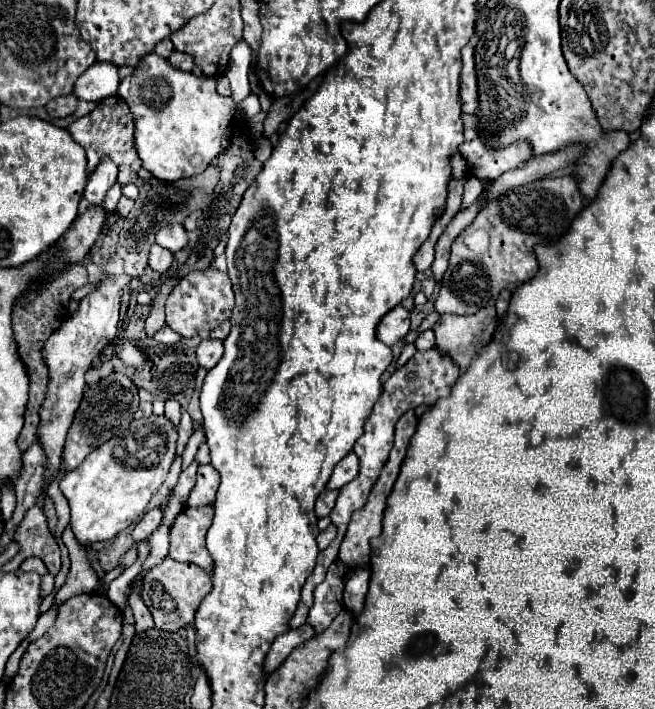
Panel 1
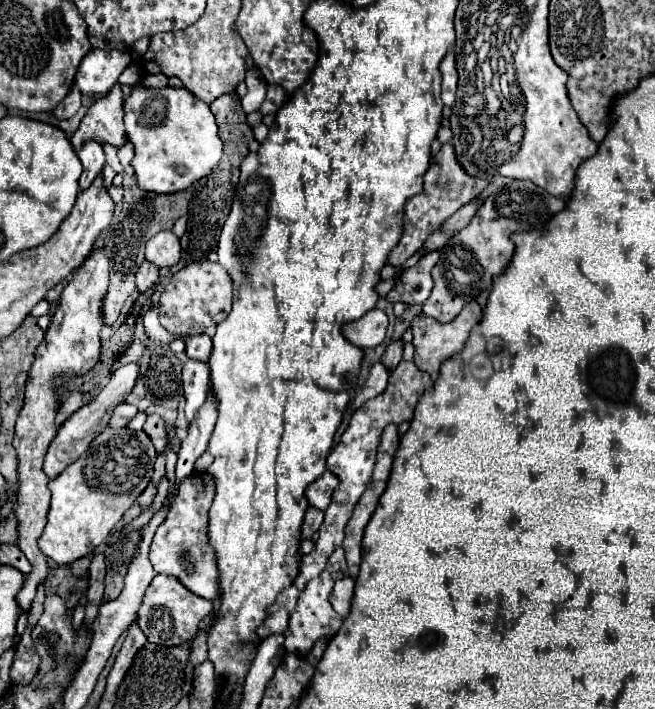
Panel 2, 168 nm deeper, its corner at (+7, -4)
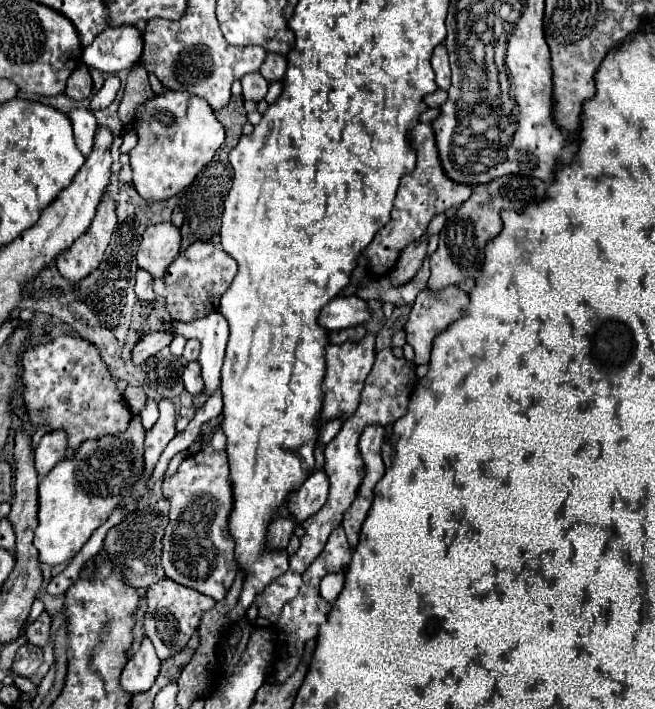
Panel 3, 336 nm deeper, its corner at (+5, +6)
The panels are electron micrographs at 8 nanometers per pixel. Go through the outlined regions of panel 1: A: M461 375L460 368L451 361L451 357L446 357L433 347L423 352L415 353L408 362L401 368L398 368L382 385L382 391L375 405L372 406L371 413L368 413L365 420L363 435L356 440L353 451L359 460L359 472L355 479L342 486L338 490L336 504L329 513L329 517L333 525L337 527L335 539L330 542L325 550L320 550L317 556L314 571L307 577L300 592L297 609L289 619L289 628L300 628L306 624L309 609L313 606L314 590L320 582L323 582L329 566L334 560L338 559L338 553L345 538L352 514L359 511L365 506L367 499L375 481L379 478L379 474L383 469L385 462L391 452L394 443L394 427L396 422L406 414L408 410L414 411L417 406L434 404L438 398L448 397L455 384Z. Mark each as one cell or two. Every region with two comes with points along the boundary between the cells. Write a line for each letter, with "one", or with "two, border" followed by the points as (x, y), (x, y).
A: one

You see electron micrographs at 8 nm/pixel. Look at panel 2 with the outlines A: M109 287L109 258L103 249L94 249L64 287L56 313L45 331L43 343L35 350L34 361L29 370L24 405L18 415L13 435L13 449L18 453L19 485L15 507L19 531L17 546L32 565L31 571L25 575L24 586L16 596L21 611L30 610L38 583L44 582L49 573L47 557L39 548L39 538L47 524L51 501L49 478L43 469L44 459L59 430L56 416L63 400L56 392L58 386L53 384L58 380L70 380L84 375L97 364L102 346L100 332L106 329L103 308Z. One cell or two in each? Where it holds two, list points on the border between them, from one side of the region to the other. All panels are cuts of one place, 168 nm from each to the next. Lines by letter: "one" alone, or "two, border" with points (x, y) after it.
A: one

